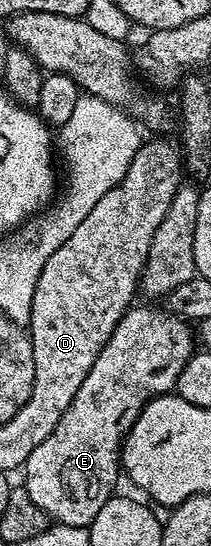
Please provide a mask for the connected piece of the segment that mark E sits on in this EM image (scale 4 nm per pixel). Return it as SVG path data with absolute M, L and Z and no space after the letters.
M131 307L119 319L115 331L111 331L111 339L99 351L99 359L91 363L91 371L87 371L87 379L75 391L75 399L71 399L71 407L63 411L63 419L55 423L55 431L31 451L25 460L23 487L35 503L58 525L70 525L84 529L91 525L99 509L114 496L113 484L117 481L117 473L122 472L121 446L125 438L137 422L137 416L145 410L145 404L153 398L168 394L176 386L179 375L189 358L195 352L195 333L190 322L174 317L164 308L137 309Z

